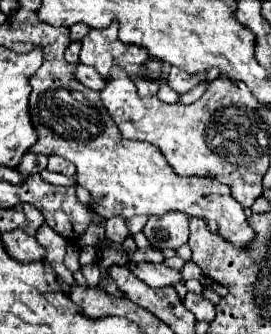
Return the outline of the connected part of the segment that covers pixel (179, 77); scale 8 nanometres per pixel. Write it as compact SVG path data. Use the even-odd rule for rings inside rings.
M172 66L170 76L168 76L168 86L174 88L178 94L186 94L190 92L194 86L202 84L206 78L204 76L186 76L180 68Z

